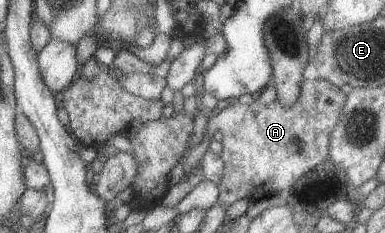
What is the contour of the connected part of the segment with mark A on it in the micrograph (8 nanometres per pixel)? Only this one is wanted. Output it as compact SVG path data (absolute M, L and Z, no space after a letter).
M303 79L300 82L300 94L298 94L296 102L288 108L284 108L284 104L280 104L277 99L270 104L263 105L259 104L254 97L250 104L236 102L223 110L212 112L208 121L208 129L211 132L218 130L222 133L220 158L224 170L219 185L220 199L216 204L229 207L239 200L255 203L261 199L269 198L290 188L294 184L294 180L298 180L300 176L304 176L306 172L327 159L330 130L334 128L334 124L342 112L344 100L346 100L346 95L326 80Z

